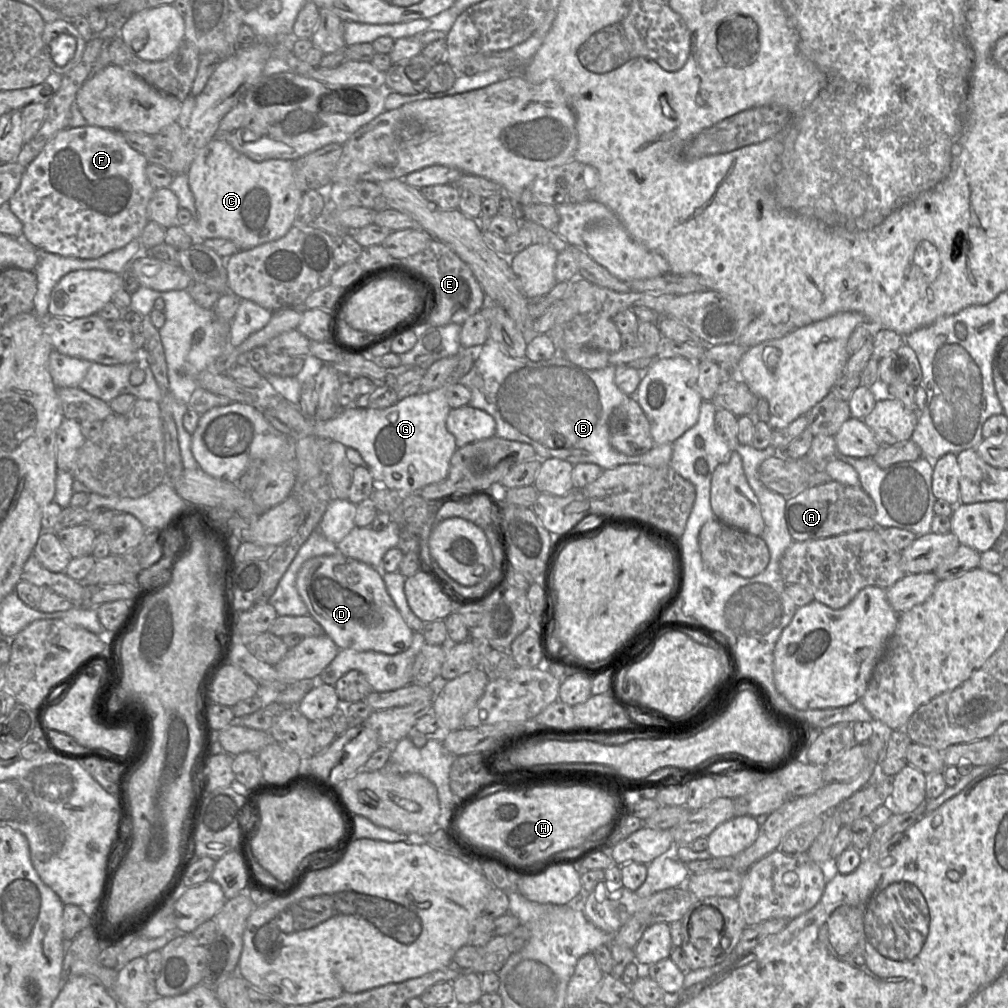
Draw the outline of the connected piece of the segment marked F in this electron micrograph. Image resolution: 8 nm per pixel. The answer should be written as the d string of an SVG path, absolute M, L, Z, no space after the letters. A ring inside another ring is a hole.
M85 125L57 132L23 173L21 183L8 201L23 225L23 236L36 249L64 257L95 259L139 239L148 224L148 204L155 192L146 175L148 161L131 148L122 132Z

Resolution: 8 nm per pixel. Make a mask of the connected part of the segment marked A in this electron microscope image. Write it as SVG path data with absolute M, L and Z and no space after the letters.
M837 481L807 488L788 499L785 507L787 528L795 542L876 528L875 515L875 502L861 486L845 485Z

